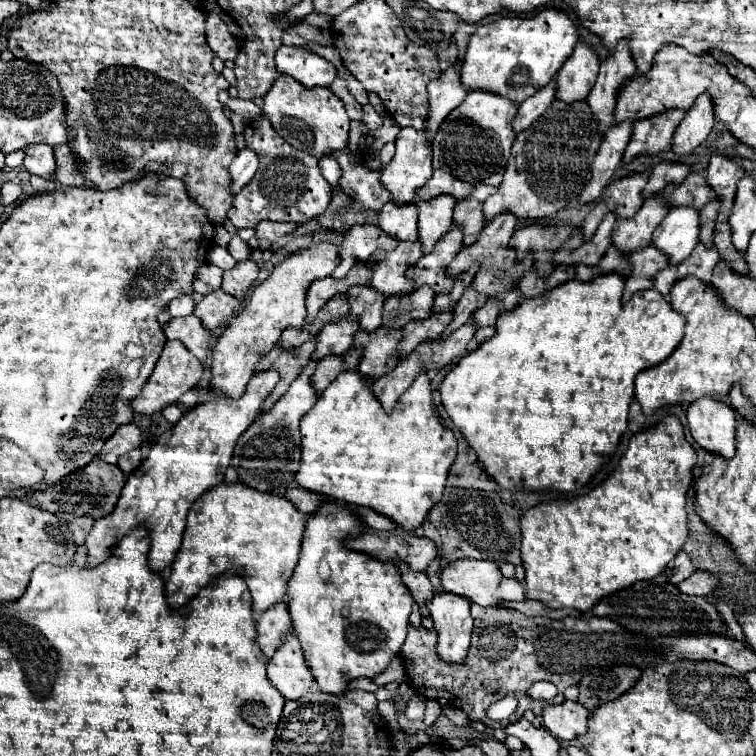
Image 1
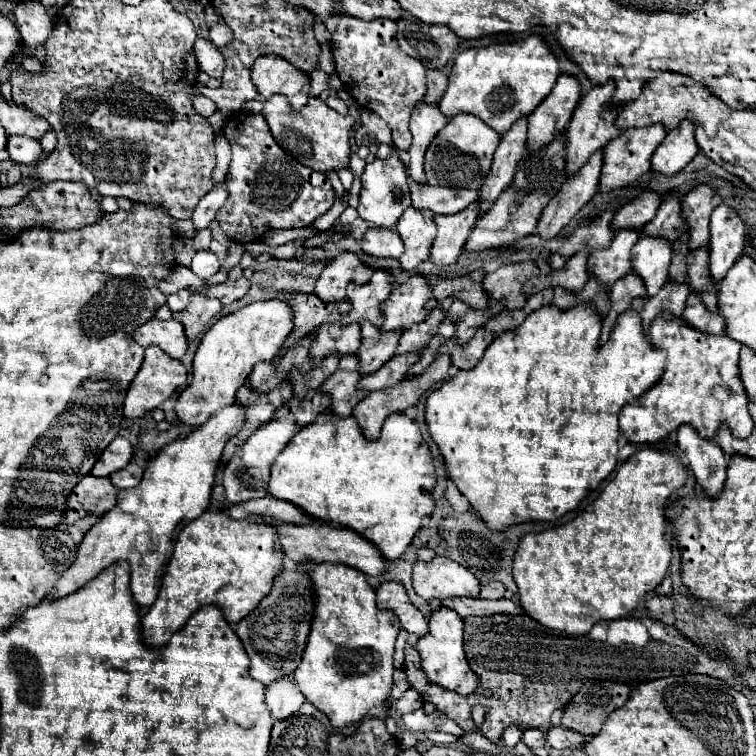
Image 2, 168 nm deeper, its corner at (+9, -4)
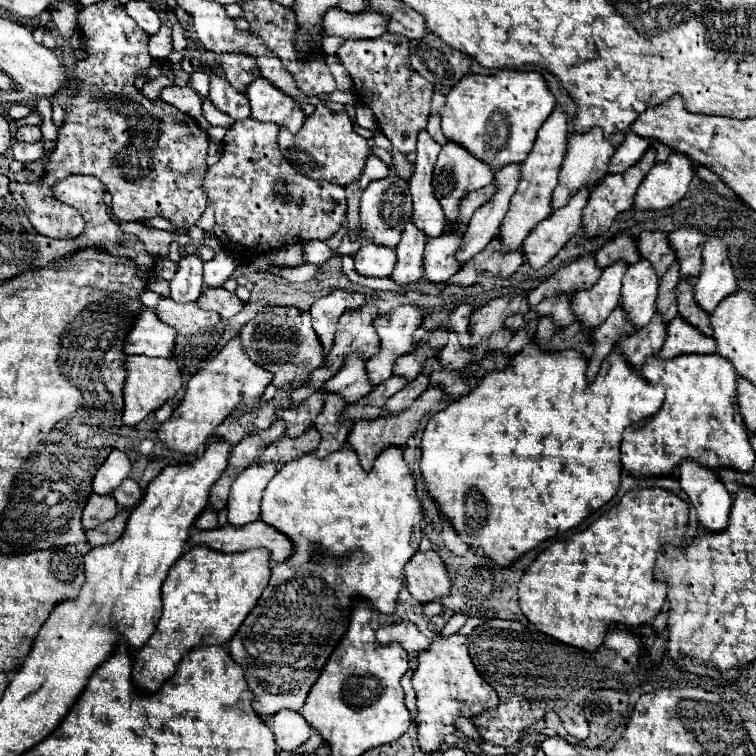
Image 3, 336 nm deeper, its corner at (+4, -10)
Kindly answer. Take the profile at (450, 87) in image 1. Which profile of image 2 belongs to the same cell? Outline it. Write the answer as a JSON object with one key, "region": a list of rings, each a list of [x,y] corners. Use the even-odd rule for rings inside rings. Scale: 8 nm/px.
{"region":[[[419,102],[415,106],[415,112],[411,116],[411,134],[413,134],[413,142],[409,148],[409,176],[415,182],[427,182],[425,172],[423,172],[423,156],[425,150],[429,148],[429,142],[447,126],[449,118],[441,114],[441,110],[437,106]]]}

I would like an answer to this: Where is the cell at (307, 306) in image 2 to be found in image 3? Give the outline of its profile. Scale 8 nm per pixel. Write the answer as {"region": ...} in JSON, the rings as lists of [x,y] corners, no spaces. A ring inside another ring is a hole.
{"region":[[[272,306],[266,314],[262,312],[254,320],[250,320],[246,326],[242,326],[240,336],[244,342],[246,354],[254,362],[264,364],[264,368],[274,374],[272,384],[276,388],[298,388],[306,384],[312,370],[326,362],[326,352],[320,338],[312,330],[310,314],[300,312],[296,308]]]}

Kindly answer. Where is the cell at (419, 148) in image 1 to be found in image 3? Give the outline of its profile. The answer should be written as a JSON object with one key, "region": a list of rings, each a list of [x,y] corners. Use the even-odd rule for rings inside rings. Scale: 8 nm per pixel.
{"region":[[[386,176],[382,180],[372,180],[362,194],[360,202],[360,228],[366,240],[382,246],[396,246],[406,220],[412,218],[412,196],[408,184],[398,176]]]}

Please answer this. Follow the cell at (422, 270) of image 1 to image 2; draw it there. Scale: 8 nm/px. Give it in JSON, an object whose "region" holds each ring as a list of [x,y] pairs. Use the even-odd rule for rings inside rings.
{"region":[[[409,275],[408,279],[381,304],[381,314],[385,320],[381,332],[405,332],[413,324],[425,320],[425,302],[432,297],[433,288],[424,276]]]}

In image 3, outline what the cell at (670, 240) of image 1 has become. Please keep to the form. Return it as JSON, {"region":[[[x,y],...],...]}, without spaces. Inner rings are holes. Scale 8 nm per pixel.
{"region":[[[640,258],[636,264],[628,268],[622,280],[620,306],[624,306],[636,328],[652,320],[656,312],[658,288],[660,288],[660,276],[656,274],[650,260]]]}

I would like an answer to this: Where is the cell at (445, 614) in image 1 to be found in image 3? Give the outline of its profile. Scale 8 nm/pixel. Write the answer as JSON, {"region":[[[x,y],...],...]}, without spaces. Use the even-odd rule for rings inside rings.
{"region":[[[452,634],[452,636],[434,636],[434,642],[426,652],[418,656],[418,668],[412,676],[412,686],[416,690],[416,704],[418,704],[418,740],[424,752],[434,752],[440,748],[448,734],[454,734],[454,722],[458,716],[474,716],[498,704],[496,690],[482,680],[476,672],[468,648],[466,636]]]}

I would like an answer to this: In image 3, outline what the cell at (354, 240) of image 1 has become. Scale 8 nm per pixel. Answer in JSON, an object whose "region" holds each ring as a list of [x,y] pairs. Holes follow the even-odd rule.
{"region":[[[334,288],[330,294],[318,298],[312,308],[312,324],[314,330],[318,334],[318,338],[322,340],[322,346],[326,348],[326,352],[332,348],[334,344],[334,336],[336,336],[336,324],[340,320],[340,316],[346,310],[352,308],[360,308],[366,304],[366,296],[360,292],[350,292],[350,290],[342,290],[342,288]]]}

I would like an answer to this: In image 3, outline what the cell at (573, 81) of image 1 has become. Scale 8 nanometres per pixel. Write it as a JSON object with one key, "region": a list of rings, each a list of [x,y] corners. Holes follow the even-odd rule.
{"region":[[[556,106],[554,112],[546,118],[546,122],[540,126],[536,142],[530,150],[530,154],[526,156],[524,164],[522,164],[522,178],[520,178],[520,186],[516,190],[516,194],[510,200],[510,208],[508,214],[502,222],[500,228],[500,238],[504,242],[504,252],[508,250],[518,250],[524,242],[524,238],[530,234],[530,230],[540,224],[544,218],[548,218],[552,214],[552,192],[558,184],[558,172],[562,168],[562,162],[566,158],[566,150],[568,150],[568,114]]]}

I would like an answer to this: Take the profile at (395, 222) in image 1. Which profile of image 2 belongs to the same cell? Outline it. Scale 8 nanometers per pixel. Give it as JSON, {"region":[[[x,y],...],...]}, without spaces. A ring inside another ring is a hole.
{"region":[[[369,228],[361,238],[361,252],[375,258],[399,258],[403,252],[403,242],[393,230]]]}

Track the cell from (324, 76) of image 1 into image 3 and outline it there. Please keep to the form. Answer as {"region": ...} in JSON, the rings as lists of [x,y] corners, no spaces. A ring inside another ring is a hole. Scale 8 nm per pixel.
{"region":[[[262,76],[248,86],[246,96],[252,106],[252,118],[256,120],[286,126],[292,132],[298,132],[306,120],[300,102],[284,94],[280,88],[276,88],[270,80]]]}

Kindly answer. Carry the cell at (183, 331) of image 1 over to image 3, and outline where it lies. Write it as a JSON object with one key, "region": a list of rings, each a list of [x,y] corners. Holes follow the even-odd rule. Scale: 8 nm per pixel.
{"region":[[[146,308],[142,316],[138,316],[138,324],[134,324],[128,340],[126,354],[144,354],[152,358],[172,358],[176,346],[176,330],[166,326],[152,310]]]}

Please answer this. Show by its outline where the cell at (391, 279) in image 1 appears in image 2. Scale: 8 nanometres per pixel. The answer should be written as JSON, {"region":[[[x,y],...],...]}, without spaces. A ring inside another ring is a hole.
{"region":[[[377,270],[367,284],[363,284],[363,286],[349,284],[347,286],[347,300],[351,304],[351,310],[345,316],[343,324],[369,320],[375,328],[381,328],[383,326],[383,316],[381,316],[379,306],[387,298],[387,294],[391,292],[389,280],[391,280],[389,272]]]}

